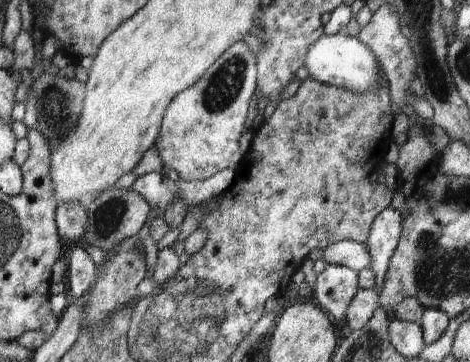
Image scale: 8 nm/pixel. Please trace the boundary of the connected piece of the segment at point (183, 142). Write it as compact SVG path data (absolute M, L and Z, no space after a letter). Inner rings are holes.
M244 41L235 43L205 71L199 81L171 100L161 123L159 137L153 145L159 152L165 170L174 169L180 179L187 182L205 181L223 170L236 171L243 159L239 138L244 133L243 127L249 103L257 85L256 63L256 55L249 49L247 43Z

